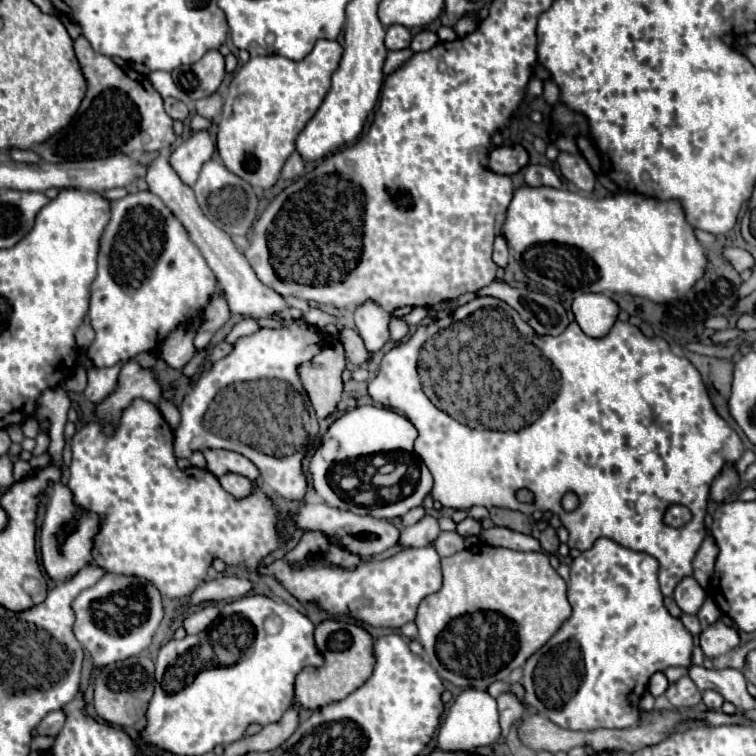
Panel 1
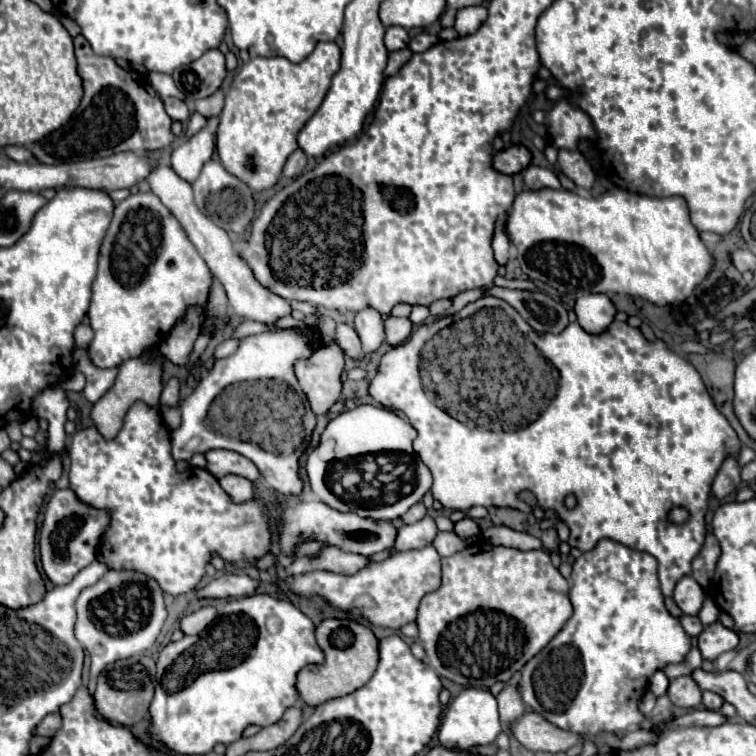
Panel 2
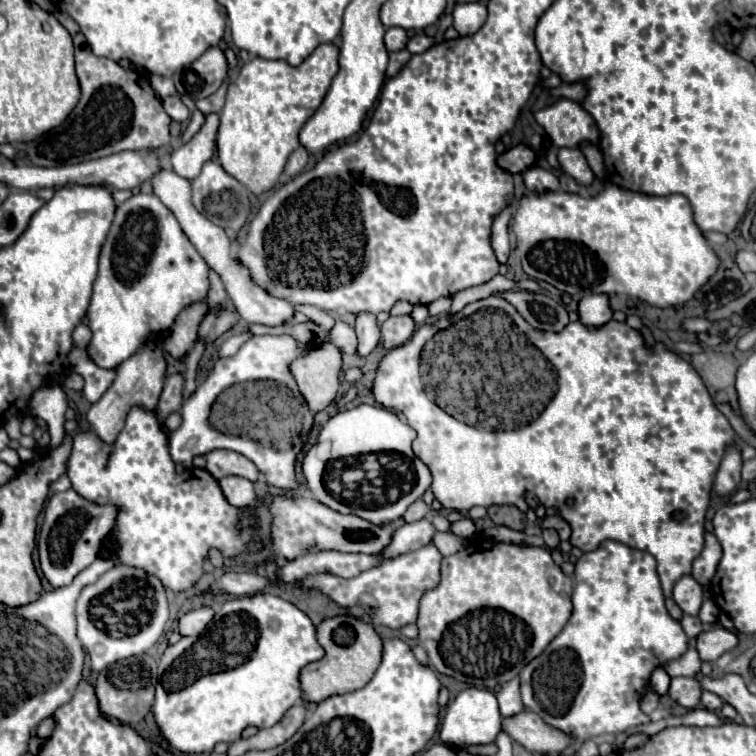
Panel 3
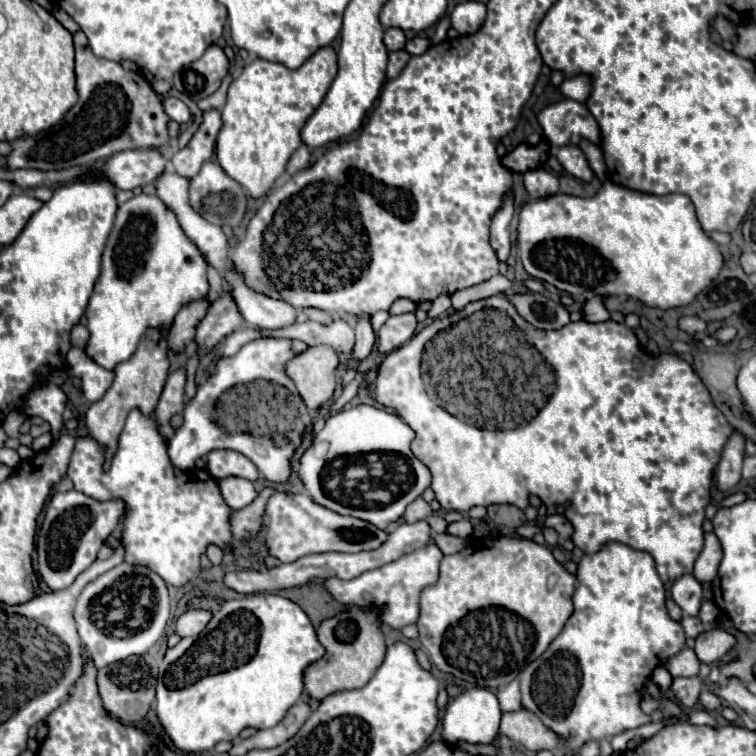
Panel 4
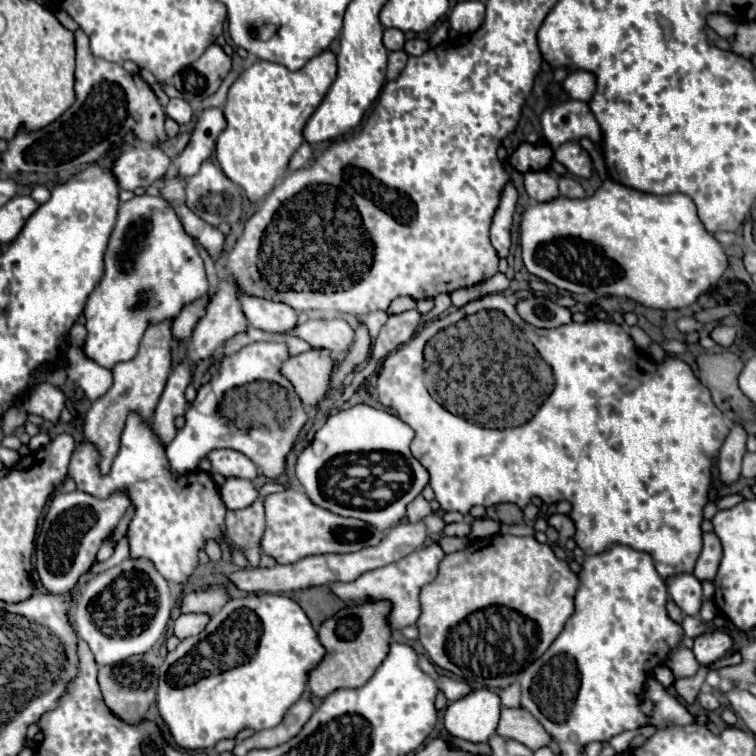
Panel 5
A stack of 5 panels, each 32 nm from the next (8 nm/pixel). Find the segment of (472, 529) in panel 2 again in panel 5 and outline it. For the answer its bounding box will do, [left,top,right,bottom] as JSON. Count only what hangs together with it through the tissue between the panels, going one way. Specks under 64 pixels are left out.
[442,522,470,536]

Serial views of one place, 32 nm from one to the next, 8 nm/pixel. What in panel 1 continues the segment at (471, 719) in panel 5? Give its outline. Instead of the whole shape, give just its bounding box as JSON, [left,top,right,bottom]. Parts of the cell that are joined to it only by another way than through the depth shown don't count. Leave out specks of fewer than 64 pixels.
[438,688,500,752]

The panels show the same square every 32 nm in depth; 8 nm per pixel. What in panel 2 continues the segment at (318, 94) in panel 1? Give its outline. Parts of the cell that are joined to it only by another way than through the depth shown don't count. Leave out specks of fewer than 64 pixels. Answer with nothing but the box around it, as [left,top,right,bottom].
[216,42,340,192]

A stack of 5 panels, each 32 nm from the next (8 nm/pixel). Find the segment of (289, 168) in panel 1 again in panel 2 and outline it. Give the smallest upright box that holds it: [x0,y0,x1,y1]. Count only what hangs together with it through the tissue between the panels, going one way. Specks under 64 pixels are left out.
[284,148,308,178]

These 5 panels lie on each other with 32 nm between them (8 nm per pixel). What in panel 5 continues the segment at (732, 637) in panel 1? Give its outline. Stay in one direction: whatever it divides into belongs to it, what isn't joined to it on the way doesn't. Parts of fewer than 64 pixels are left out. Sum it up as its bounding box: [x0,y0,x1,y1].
[692,630,732,666]

